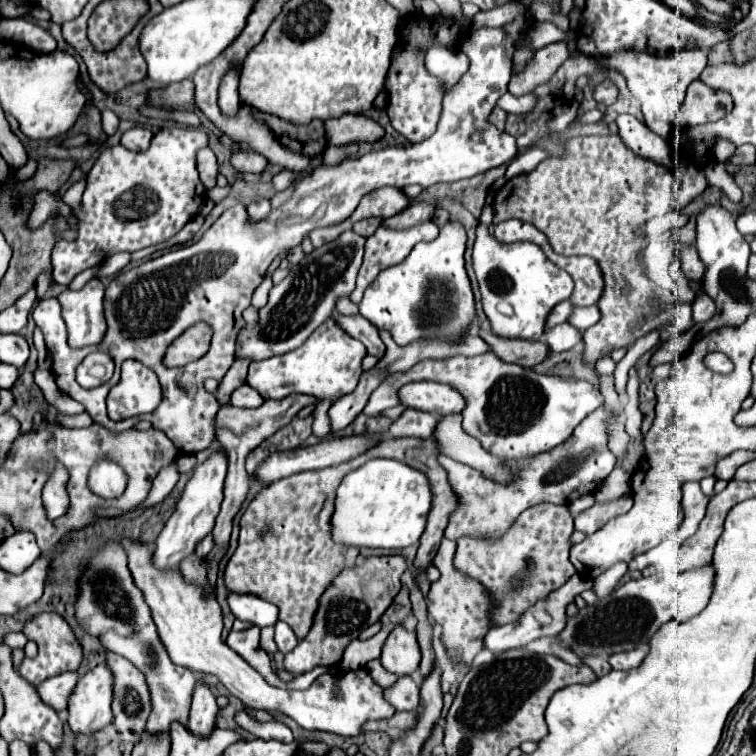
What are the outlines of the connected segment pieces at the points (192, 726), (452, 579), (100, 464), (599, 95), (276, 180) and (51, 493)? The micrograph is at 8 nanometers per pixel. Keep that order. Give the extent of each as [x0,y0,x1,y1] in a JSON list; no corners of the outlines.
[[187,684,219,740],[427,538,487,666],[89,458,127,498],[593,80,619,106],[273,168,295,192],[43,468,69,520]]

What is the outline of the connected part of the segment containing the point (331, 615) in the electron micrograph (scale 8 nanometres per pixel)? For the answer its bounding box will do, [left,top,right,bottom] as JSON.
[285,556,407,674]

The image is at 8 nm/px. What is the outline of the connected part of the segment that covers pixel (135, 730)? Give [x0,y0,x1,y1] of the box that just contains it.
[99,652,151,744]

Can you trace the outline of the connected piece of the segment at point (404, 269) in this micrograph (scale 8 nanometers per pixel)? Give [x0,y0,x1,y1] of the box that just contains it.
[357,222,475,346]

